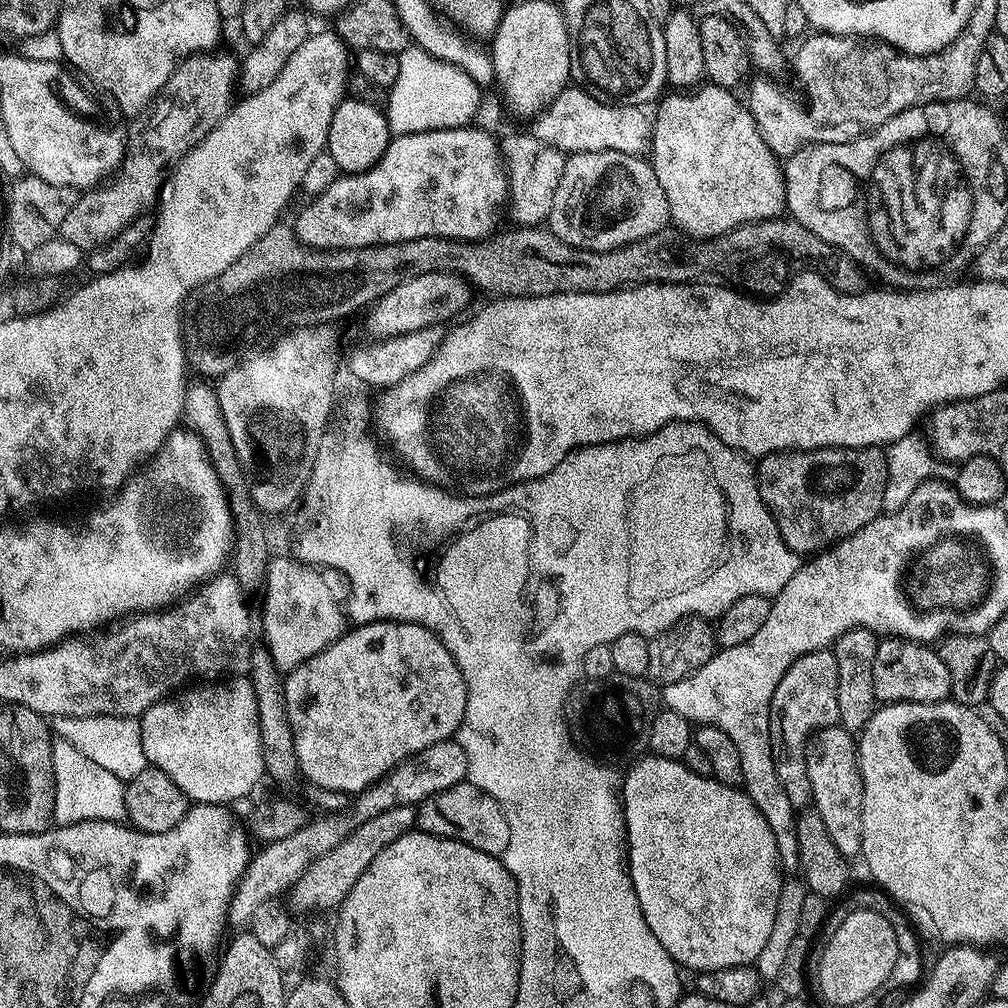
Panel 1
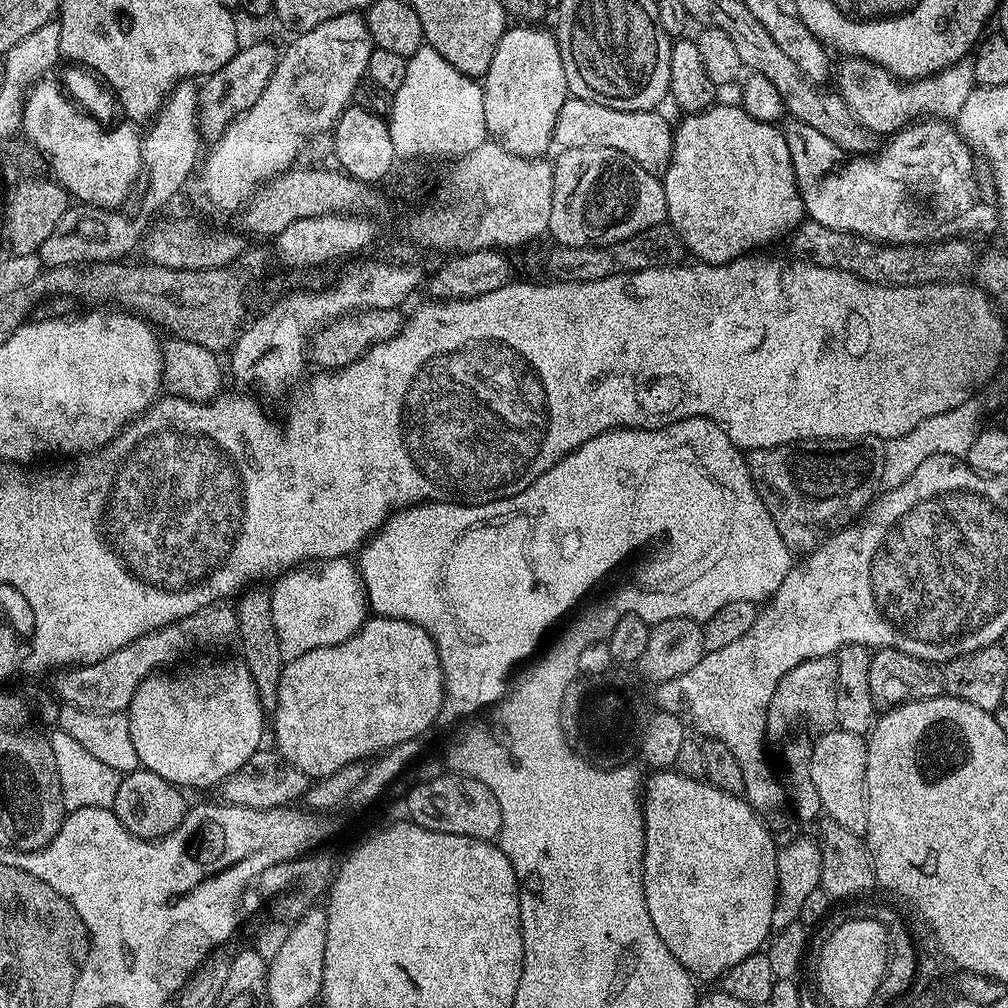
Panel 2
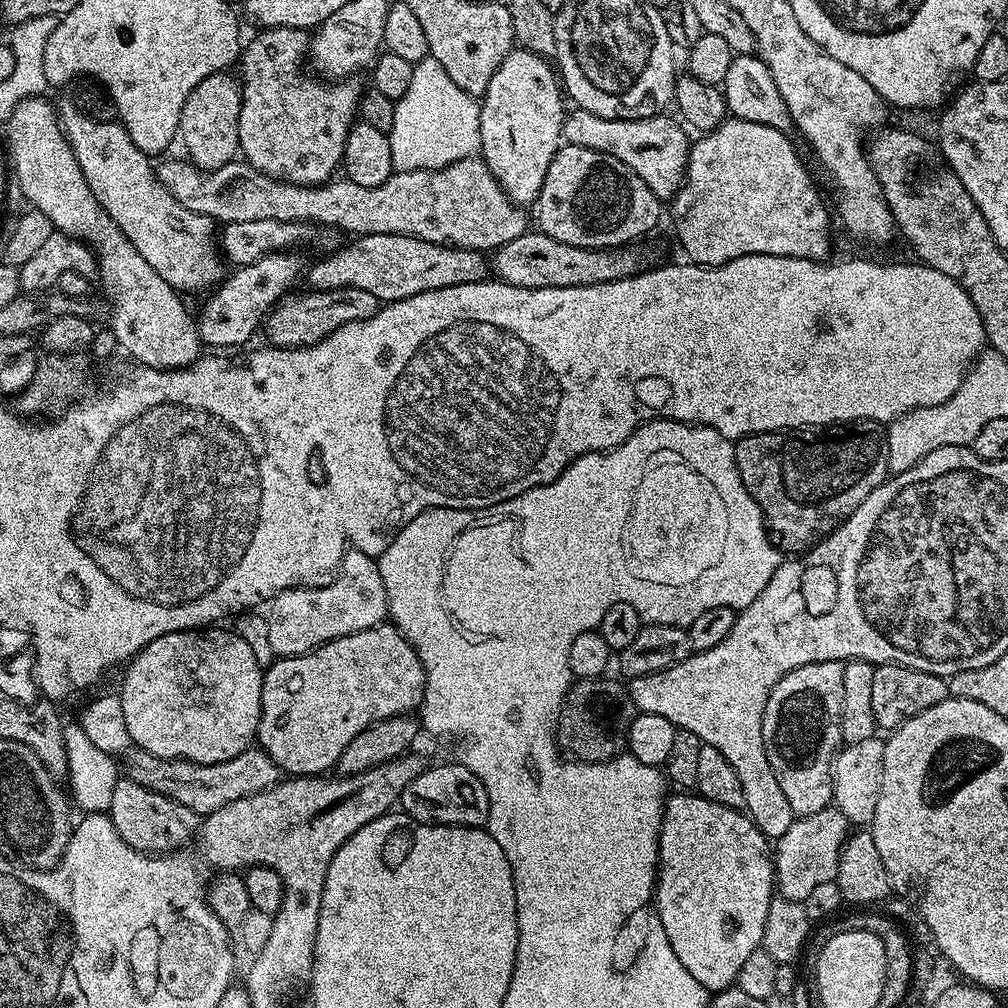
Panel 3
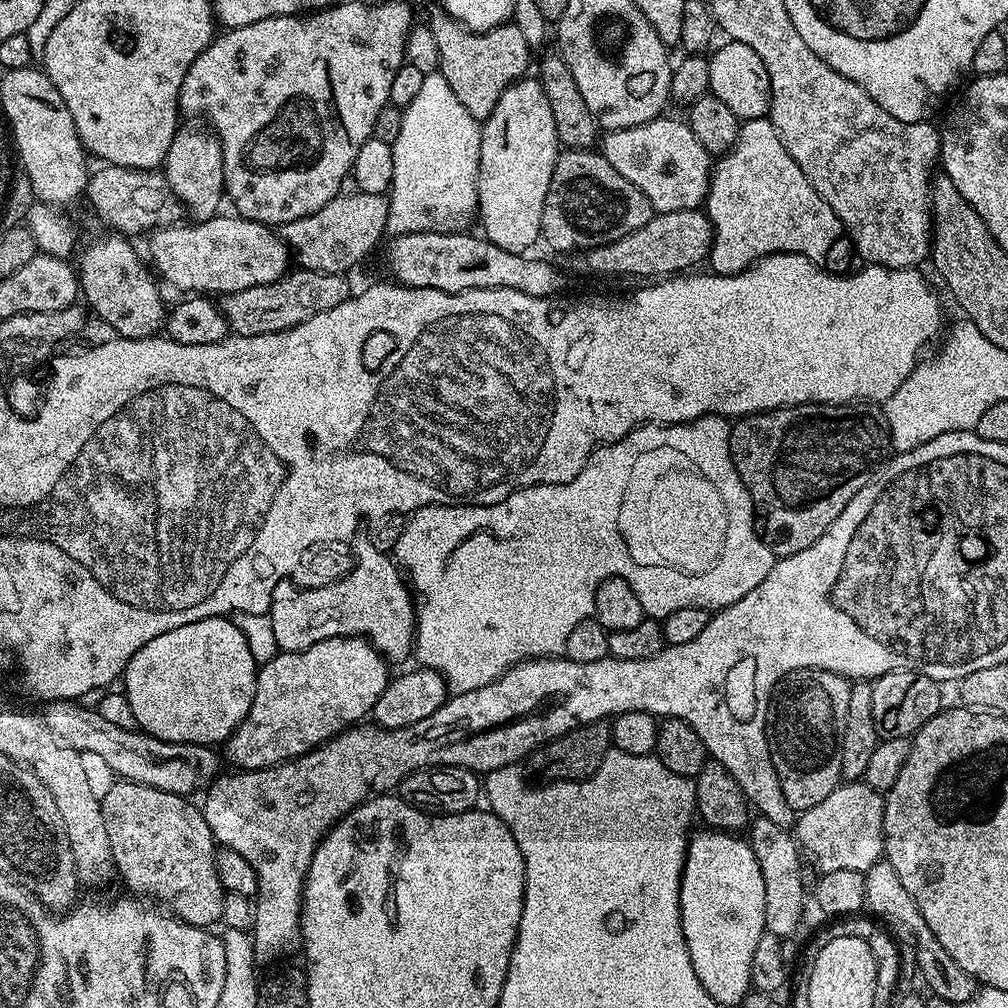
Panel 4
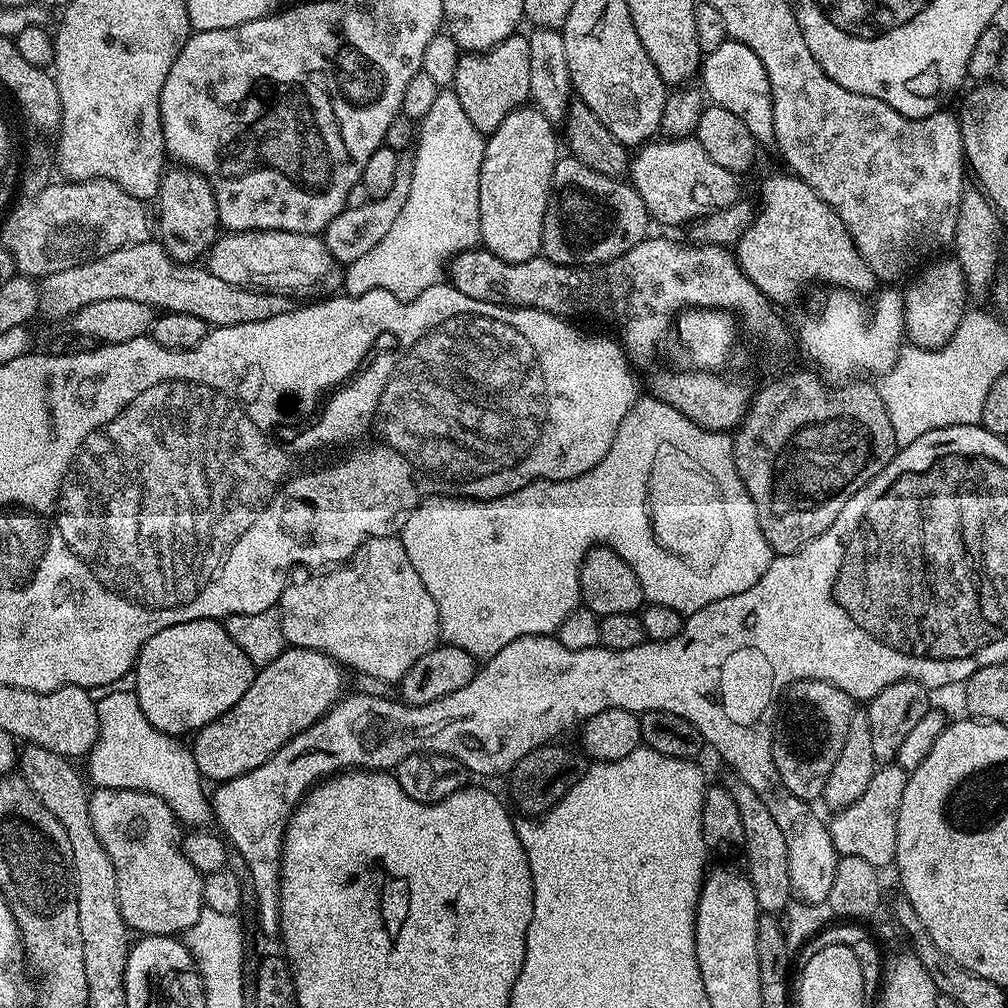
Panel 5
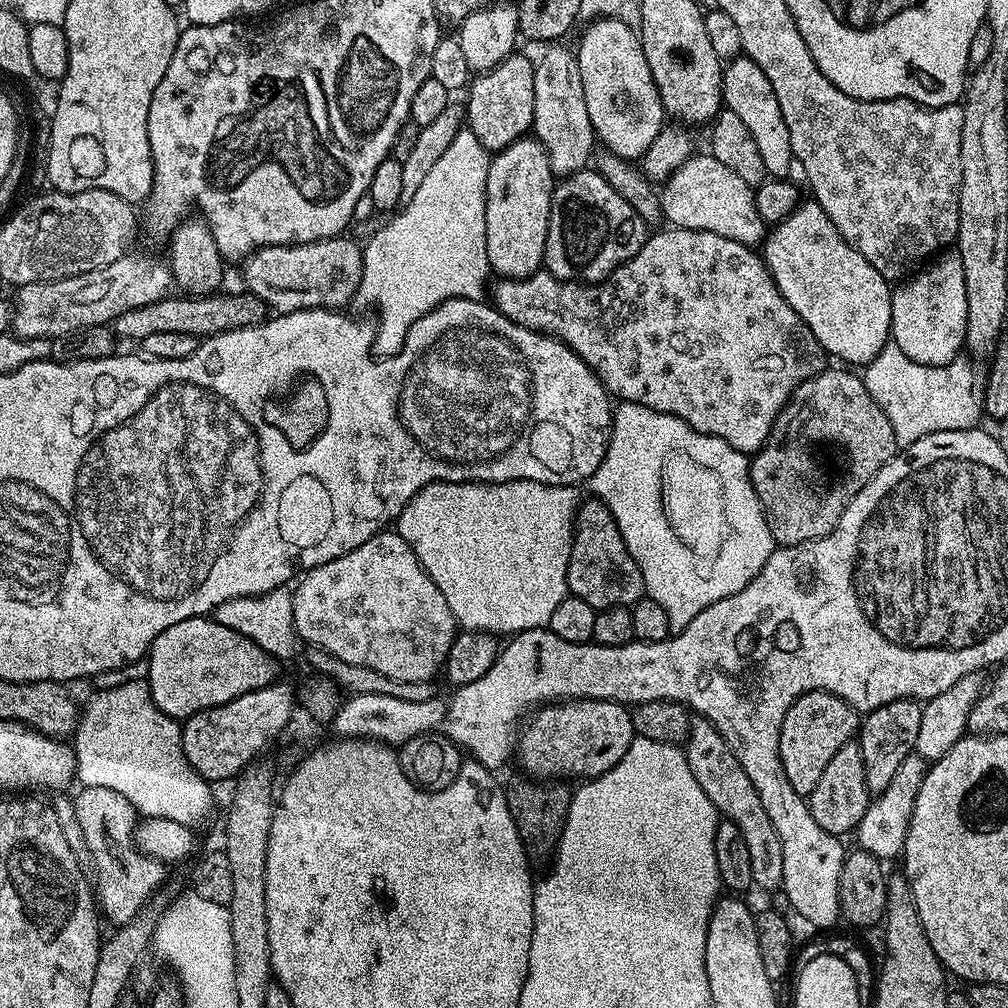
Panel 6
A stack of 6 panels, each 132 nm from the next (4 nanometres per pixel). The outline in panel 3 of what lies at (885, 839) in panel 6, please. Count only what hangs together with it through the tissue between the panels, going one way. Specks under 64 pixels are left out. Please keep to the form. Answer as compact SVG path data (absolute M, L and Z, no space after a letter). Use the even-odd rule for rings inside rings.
M835 806L793 819L790 830L774 844L774 882L785 900L803 902L816 887L835 881L840 852L850 835L848 820Z

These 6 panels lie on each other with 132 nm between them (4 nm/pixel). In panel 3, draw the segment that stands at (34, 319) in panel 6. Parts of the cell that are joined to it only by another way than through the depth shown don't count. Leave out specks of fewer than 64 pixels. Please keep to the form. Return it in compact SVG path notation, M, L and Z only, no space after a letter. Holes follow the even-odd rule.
M331 288L330 290L303 290L295 296L289 294L268 313L266 317L266 332L268 328L269 345L278 348L306 348L309 344L317 344L319 340L324 340L334 330L346 326L350 322L358 322L370 318L382 306L382 301L374 298L374 294L369 294L367 290L357 288Z

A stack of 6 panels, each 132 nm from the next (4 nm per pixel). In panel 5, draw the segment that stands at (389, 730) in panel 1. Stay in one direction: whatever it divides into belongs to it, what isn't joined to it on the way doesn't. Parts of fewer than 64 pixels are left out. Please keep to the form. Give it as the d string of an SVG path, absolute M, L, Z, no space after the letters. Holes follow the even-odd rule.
M285 647L274 662L253 675L252 685L236 705L195 733L190 747L201 777L223 782L262 766L290 737L317 724L335 706L345 691L344 675L345 669L324 652Z

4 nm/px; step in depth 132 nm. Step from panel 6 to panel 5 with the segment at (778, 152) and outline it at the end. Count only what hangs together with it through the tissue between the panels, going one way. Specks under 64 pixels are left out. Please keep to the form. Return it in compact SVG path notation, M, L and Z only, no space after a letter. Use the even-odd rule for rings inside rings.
M731 38L724 40L718 50L703 57L703 76L702 91L712 104L722 106L722 110L730 110L730 114L736 115L761 145L771 145L775 141L774 102L770 78L766 74L766 66L758 62L758 54L754 54L750 46Z

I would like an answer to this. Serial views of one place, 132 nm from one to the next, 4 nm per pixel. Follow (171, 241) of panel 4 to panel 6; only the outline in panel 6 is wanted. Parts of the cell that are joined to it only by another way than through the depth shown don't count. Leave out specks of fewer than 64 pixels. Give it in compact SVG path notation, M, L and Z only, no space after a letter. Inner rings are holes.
M343 235L334 236L330 240L319 240L309 244L287 244L286 246L270 246L260 248L247 257L244 268L244 280L247 291L256 296L269 309L277 313L301 312L307 308L327 308L340 310L343 304L352 304L364 269L364 254L361 245L352 240L344 240Z

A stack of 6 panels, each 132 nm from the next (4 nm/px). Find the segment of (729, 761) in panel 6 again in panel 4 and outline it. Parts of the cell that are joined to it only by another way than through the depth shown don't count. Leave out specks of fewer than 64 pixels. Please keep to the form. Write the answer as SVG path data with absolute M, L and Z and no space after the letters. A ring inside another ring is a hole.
M757 815L747 829L746 839L752 845L754 858L758 858L758 866L766 882L765 929L781 938L795 937L804 916L804 874L800 870L802 852L796 837L781 825L770 822L770 818Z

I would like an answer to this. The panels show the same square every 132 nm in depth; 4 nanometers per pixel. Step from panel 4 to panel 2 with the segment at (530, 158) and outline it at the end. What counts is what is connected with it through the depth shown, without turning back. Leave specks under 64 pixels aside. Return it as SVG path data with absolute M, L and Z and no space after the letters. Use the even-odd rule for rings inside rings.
M542 26L509 27L502 34L502 42L498 42L494 62L490 62L490 70L482 78L484 89L484 113L488 135L501 144L506 150L516 152L520 156L539 157L553 143L552 131L556 125L562 106L570 99L566 70L562 66L562 54L555 35Z

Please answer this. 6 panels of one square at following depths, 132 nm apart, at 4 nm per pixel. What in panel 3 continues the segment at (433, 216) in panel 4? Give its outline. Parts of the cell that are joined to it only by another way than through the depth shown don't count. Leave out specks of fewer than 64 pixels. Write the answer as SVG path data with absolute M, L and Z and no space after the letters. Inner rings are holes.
M434 59L419 60L412 66L414 75L410 77L410 87L406 94L396 101L394 126L388 131L392 167L397 172L426 170L427 168L445 168L467 156L477 155L480 146L480 106L466 90L458 90L450 74L442 70L442 62Z

